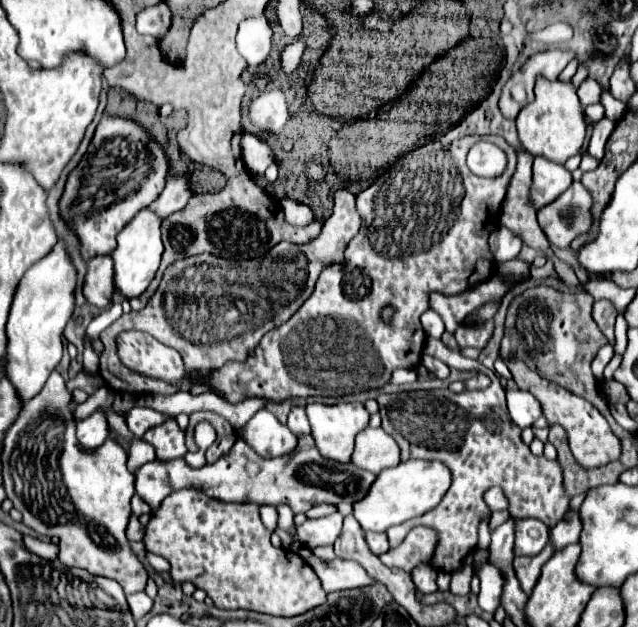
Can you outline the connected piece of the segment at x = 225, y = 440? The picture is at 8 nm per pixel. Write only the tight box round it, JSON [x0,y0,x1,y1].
[185,412,237,464]

